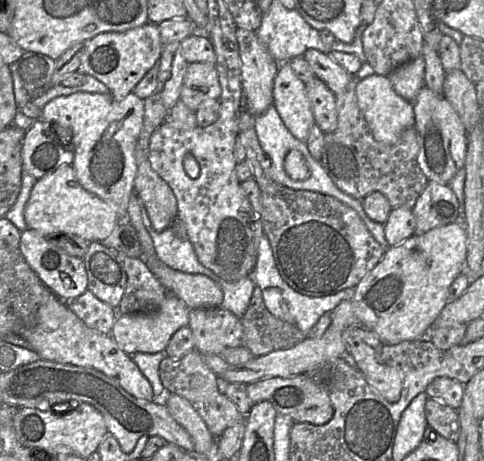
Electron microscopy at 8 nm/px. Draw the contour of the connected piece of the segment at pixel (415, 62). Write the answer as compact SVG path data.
M422 55L393 70L388 78L395 92L413 103L425 85L425 60Z

